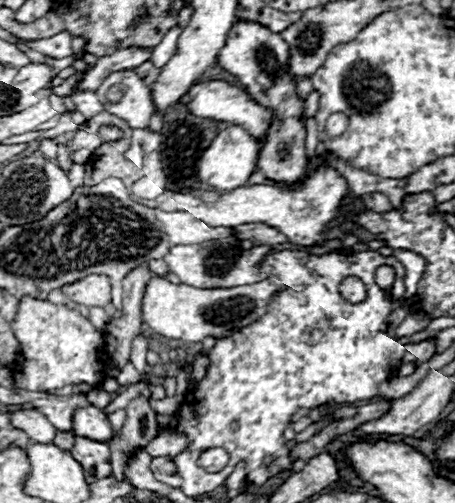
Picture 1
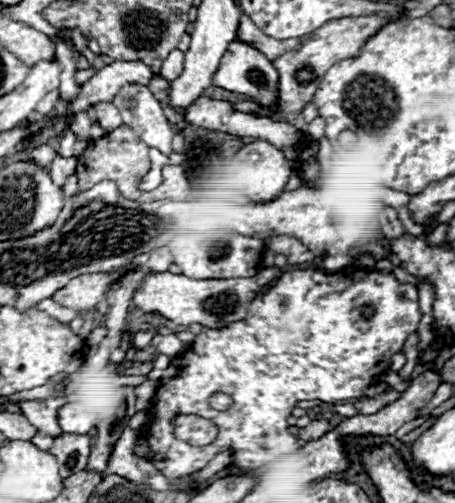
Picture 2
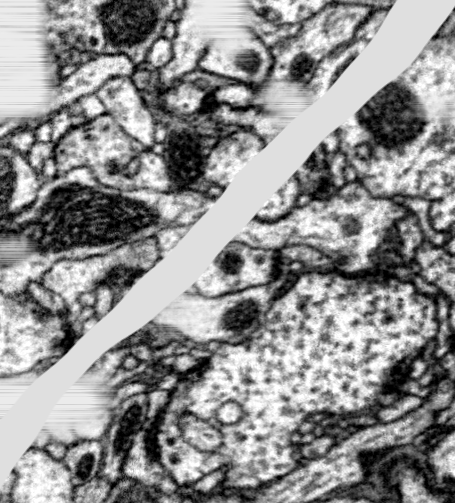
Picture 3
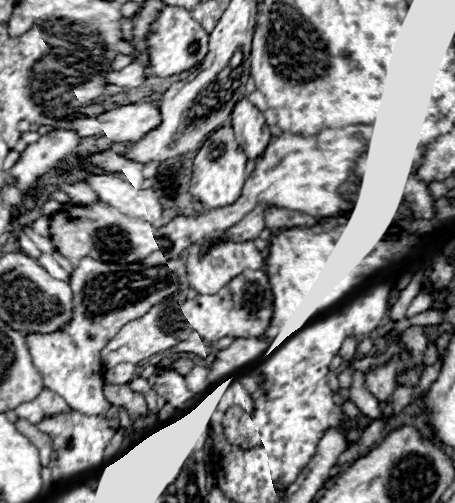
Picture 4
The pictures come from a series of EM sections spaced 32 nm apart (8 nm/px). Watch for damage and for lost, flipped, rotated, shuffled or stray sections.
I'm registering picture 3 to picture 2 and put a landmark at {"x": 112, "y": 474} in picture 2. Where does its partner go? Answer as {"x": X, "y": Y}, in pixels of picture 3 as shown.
{"x": 124, "y": 476}

